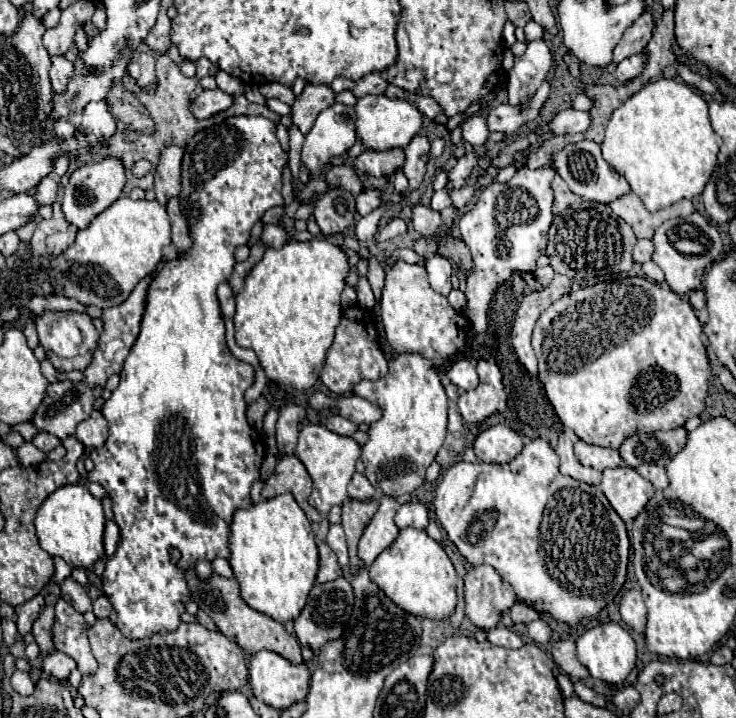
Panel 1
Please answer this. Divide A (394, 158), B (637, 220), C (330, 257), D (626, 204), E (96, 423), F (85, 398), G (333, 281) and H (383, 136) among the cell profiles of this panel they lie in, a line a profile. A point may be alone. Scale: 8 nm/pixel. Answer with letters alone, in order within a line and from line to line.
A
B D
C G
E
F
H

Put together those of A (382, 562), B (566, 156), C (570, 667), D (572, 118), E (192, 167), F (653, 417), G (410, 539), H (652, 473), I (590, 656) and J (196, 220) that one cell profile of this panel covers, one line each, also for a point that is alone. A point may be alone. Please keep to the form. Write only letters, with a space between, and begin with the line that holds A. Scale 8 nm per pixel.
A G
B
C
D
E J
F
H
I

